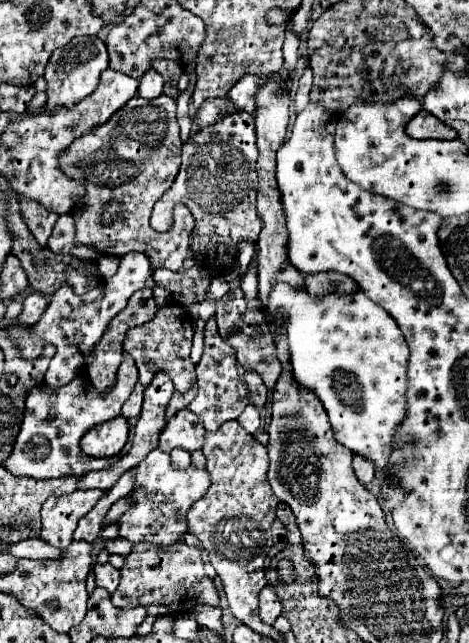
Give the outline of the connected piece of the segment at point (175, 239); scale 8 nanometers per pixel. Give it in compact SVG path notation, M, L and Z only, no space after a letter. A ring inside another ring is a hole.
M136 95L124 107L120 107L120 111L116 111L112 119L108 119L108 123L102 123L100 127L92 127L88 135L74 139L68 151L60 153L58 167L64 171L64 175L76 179L78 183L84 183L86 187L86 195L82 197L82 221L76 221L76 245L94 247L102 255L126 255L128 251L140 251L146 253L156 267L180 271L188 255L190 233L194 229L194 217L188 211L188 207L178 205L178 209L174 209L174 223L170 231L160 233L150 227L150 215L154 203L168 191L168 187L172 187L178 175L180 149L182 149L182 141L176 123L176 101L170 99L168 95L160 95L158 99L150 99L150 101ZM110 199L118 201L122 211L110 225L102 225L102 213Z

